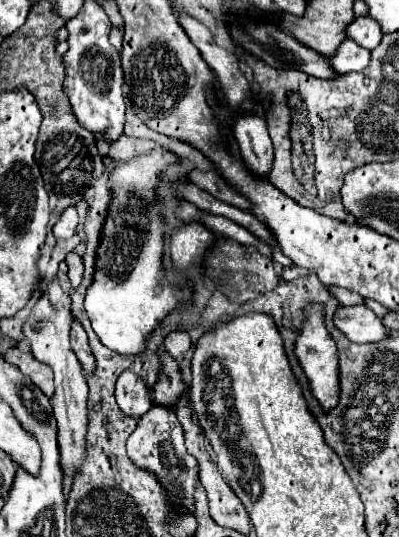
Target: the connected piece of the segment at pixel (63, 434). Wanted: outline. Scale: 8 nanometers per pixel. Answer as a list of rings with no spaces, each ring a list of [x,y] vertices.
[[[58,280],[50,282],[44,296],[36,302],[30,316],[24,324],[24,338],[30,344],[30,350],[34,358],[38,358],[42,364],[48,364],[54,372],[54,416],[58,422],[58,446],[62,452],[62,468],[64,468],[64,484],[66,490],[72,486],[72,478],[82,466],[84,460],[84,436],[86,436],[86,424],[88,424],[88,410],[86,410],[86,398],[88,398],[88,386],[86,386],[86,374],[76,358],[74,350],[70,348],[70,326],[72,326],[72,312],[70,312],[70,296],[60,288]]]

